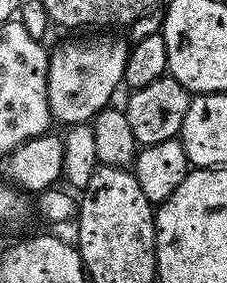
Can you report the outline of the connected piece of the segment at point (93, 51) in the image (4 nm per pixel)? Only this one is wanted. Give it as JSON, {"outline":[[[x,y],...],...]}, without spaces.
{"outline":[[[75,39],[72,45],[59,45],[50,50],[47,59],[49,123],[59,135],[73,126],[90,126],[97,111],[112,100],[111,92],[124,78],[125,49],[115,41],[95,40],[99,39]]]}

